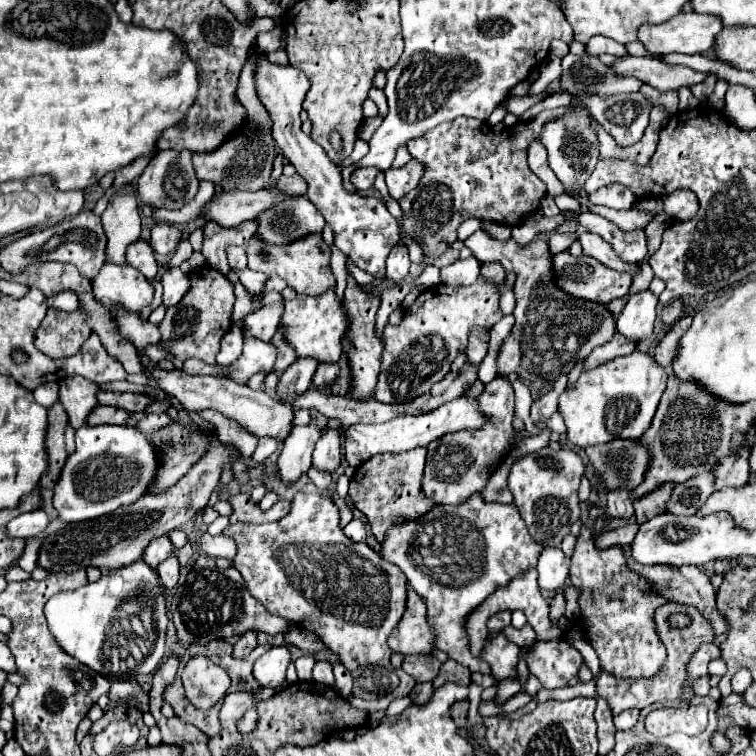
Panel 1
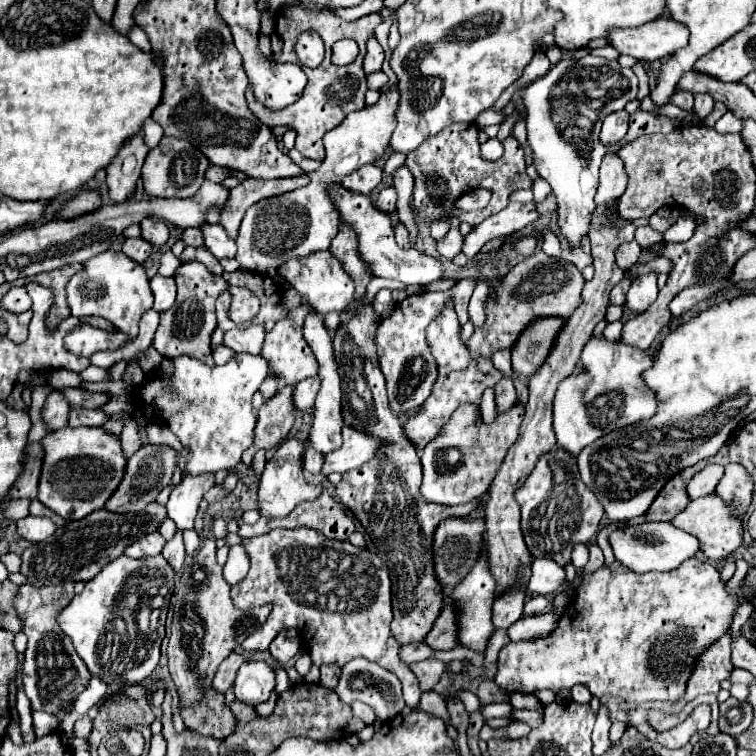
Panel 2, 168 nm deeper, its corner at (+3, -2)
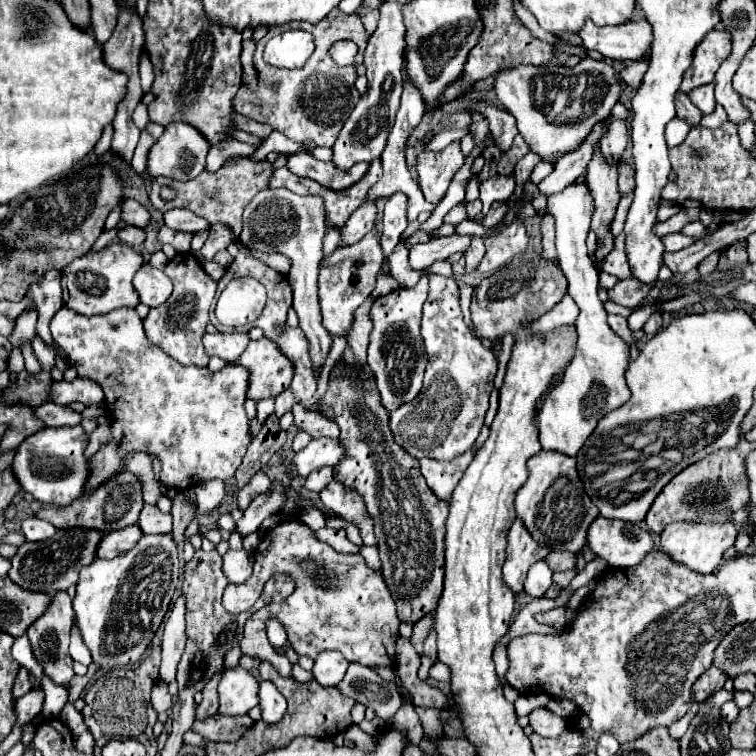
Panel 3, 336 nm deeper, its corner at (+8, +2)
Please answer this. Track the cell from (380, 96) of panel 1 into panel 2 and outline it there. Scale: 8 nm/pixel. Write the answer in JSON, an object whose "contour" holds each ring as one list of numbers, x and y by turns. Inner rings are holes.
{"contour":[[383,71,372,73,371,75,367,76,368,89,379,91,381,86,386,84,388,80,389,80,388,76]]}

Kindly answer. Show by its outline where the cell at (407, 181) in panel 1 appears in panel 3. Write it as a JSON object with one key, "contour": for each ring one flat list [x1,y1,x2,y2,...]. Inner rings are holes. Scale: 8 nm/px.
{"contour":[[360,205,352,217,346,221,346,225,342,227,342,239,340,239,340,247,350,247,354,243,358,243,372,227,376,221,376,205]]}

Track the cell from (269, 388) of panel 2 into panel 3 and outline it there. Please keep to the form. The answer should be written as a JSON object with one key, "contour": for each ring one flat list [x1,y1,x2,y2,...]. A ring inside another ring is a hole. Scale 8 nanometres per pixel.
{"contour":[[260,401,258,405,256,405,256,419,258,419,258,423,262,425,268,417,270,417,270,413,274,413,274,401]]}

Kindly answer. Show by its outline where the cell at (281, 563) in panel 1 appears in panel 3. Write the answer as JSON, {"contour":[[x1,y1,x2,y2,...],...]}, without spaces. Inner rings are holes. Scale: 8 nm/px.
{"contour":[[286,519,280,525,276,525,272,531,268,531,262,537,260,547,254,551,254,573,248,581,240,584,228,585,228,589,224,591,222,597,223,607,230,613,241,613,250,609,262,594,264,583,274,575,274,573,288,573,296,579,296,591,284,599,284,603,270,603,262,609,258,609,254,615,250,615,250,619,246,621,246,631,244,631,244,639,240,643,243,656,239,665,250,671,254,665,254,661,267,661,271,663,282,677,292,676,292,663,289,659,275,652,268,637,264,633,264,617,280,617,280,621,286,627,288,633,288,643,292,645,292,649,298,655,306,655,316,659,318,653,326,651,326,649,334,649,340,651,350,663,360,663,360,665,384,665,384,667,394,667,396,665,396,639,398,639,398,625,400,619,396,615,396,603,388,591,388,587,384,585,384,579,378,571,372,571,362,555,340,555,336,553,330,545,324,545,322,541,318,541,312,533,310,527,306,527,302,521,298,519]]}

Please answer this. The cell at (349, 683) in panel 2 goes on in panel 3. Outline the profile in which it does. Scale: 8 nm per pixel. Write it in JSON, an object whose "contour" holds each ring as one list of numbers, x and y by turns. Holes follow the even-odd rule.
{"contour":[[350,665,338,689,346,697,352,697,362,705,372,707,376,715,382,717,384,721,392,719,402,705,402,697,396,685,390,681,384,681,380,675,376,675,370,667,364,667,364,665]]}

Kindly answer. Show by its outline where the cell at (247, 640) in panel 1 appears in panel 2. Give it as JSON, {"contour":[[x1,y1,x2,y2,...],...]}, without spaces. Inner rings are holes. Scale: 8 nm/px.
{"contour":[[231,653,231,655,219,665,219,669,217,669,217,673,215,673,215,679,213,679,213,687,215,687,217,691,221,691,221,693,225,693,227,689,231,689,235,677,237,677,237,671,239,671,239,667,241,667,243,661,245,661,245,659,243,659,241,653]]}

